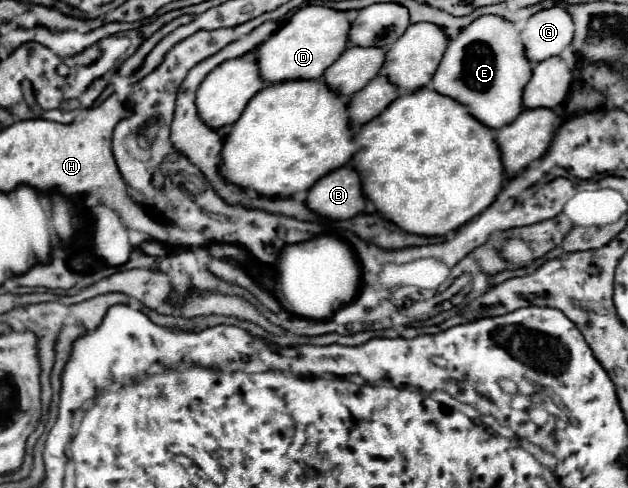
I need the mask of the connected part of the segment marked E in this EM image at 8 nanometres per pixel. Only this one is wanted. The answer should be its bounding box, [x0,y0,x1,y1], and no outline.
[432,16,534,130]

